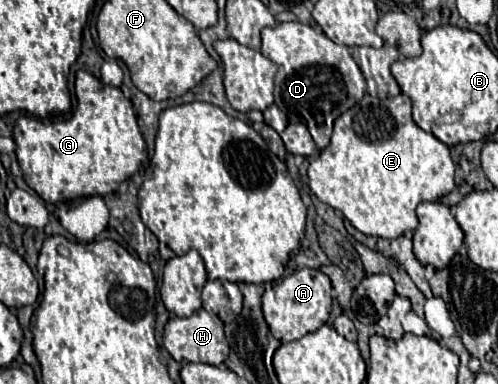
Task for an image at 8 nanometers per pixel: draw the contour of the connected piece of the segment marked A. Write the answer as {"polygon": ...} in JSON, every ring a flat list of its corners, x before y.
{"polygon":[[301,268,285,278,271,282,263,294,263,316,271,334,281,342,297,340,309,332,319,330,331,316,331,280,315,268]]}

